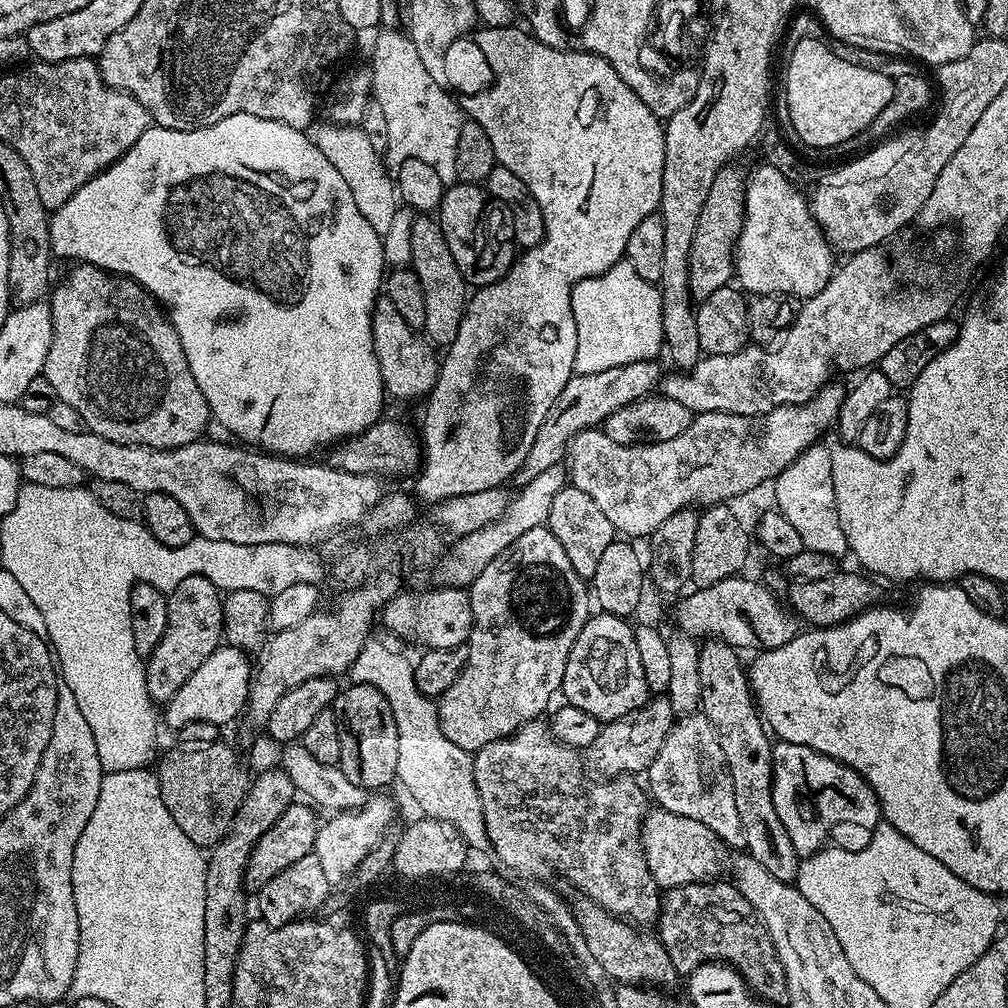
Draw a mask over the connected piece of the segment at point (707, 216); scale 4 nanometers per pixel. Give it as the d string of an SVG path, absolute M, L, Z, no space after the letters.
M732 166L721 168L710 186L710 194L706 194L706 202L702 202L702 214L698 214L698 230L694 234L694 246L690 246L690 290L693 301L699 302L710 298L714 290L727 288L734 280L734 257L736 255L736 239L744 225L744 185L745 173L735 172Z

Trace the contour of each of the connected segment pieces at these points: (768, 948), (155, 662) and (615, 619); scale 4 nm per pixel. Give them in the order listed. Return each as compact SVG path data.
M716 878L711 882L669 887L663 893L658 909L659 924L658 938L664 943L666 954L677 973L690 974L698 964L709 962L729 964L753 993L767 1000L769 1005L783 1005L787 1001L786 970L782 970L778 950L764 921L736 889L735 883L723 884L720 878Z
M191 576L178 582L174 590L167 593L168 621L162 642L146 658L144 677L148 696L157 705L167 705L169 700L190 682L190 674L206 662L206 658L217 655L224 634L224 601L220 589L205 576Z
M600 610L589 615L566 658L566 670L560 683L560 692L562 696L565 696L564 700L569 705L577 707L578 710L593 715L601 722L633 715L650 699L645 671L642 670L642 662L638 658L636 634L633 625L630 626L628 623L629 621L625 617L615 616L606 611Z

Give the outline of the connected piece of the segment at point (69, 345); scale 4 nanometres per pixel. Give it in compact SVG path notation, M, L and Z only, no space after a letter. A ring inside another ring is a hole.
M76 262L72 269L64 276L60 285L53 287L50 292L50 307L52 310L52 341L50 350L46 354L43 376L54 386L56 399L66 402L66 406L74 406L78 414L83 418L87 431L96 432L102 438L113 440L119 444L141 444L151 448L181 448L187 444L201 439L210 425L210 413L206 398L202 398L202 390L198 390L198 382L194 382L194 374L190 374L190 362L186 362L186 350L182 348L182 342L178 338L178 330L162 311L161 305L148 295L135 280L129 280L127 276L113 274L104 268L93 264Z

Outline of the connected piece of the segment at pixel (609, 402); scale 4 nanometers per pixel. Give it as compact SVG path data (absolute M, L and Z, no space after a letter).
M655 359L639 360L610 370L598 370L598 374L572 375L570 382L562 386L562 394L558 394L554 406L550 406L542 426L538 426L531 444L527 445L524 463L514 477L515 483L520 486L528 484L550 466L560 464L565 459L568 443L579 432L603 425L610 414L645 399L662 379L662 371L656 363Z

